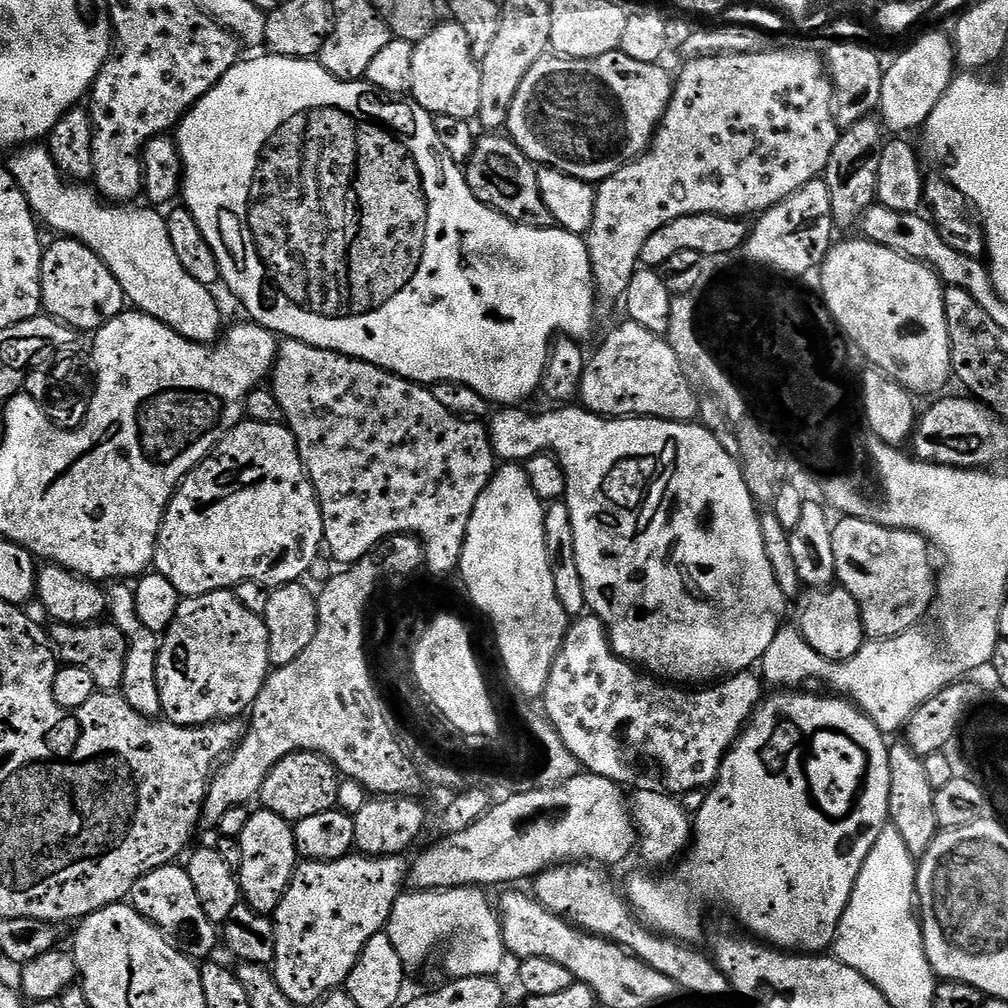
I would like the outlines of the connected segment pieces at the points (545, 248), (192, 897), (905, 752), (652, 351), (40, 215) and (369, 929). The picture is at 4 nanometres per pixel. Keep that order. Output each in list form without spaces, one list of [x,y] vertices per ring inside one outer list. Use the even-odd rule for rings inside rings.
[[[256,56],[253,60],[241,59],[235,66],[208,91],[189,111],[187,116],[178,125],[178,143],[180,145],[180,157],[184,163],[184,179],[182,181],[182,204],[188,209],[188,213],[198,222],[202,234],[206,234],[206,242],[210,242],[210,250],[214,250],[214,258],[218,258],[221,281],[244,303],[244,308],[249,312],[255,323],[267,328],[269,332],[280,338],[301,340],[315,348],[329,348],[332,352],[341,352],[344,356],[353,356],[355,360],[364,360],[387,372],[393,372],[415,384],[425,386],[437,386],[436,384],[465,384],[472,392],[477,392],[484,400],[493,400],[496,406],[516,406],[527,396],[532,396],[543,385],[544,371],[548,365],[548,353],[550,345],[557,335],[563,334],[568,338],[581,338],[592,332],[592,323],[596,320],[596,300],[598,293],[592,278],[592,263],[588,253],[588,245],[584,236],[576,236],[567,232],[564,228],[535,228],[511,220],[503,216],[493,208],[487,208],[470,190],[470,186],[464,177],[464,169],[452,161],[450,154],[446,154],[446,146],[442,146],[442,138],[438,138],[436,121],[432,113],[418,106],[411,98],[393,98],[387,92],[377,92],[375,86],[368,83],[367,79],[338,80],[331,76],[319,59],[295,60],[289,56]]]
[[[173,862],[164,864],[158,870],[150,870],[150,874],[142,874],[138,882],[134,882],[134,890],[130,897],[130,903],[133,908],[142,914],[155,928],[164,935],[166,942],[174,946],[182,955],[188,956],[193,962],[204,962],[209,959],[218,948],[218,928],[217,925],[206,918],[206,910],[202,910],[202,902],[198,902],[198,894],[194,891],[194,882],[190,882],[190,874],[187,867]]]
[[[907,742],[893,743],[888,749],[890,758],[890,824],[897,828],[906,842],[906,850],[917,858],[926,855],[930,842],[934,842],[937,832],[941,831],[938,813],[934,810],[936,789],[930,786],[926,778],[926,766],[923,759]]]
[[[623,322],[600,344],[596,353],[587,357],[582,386],[578,397],[579,403],[588,411],[609,418],[631,418],[646,416],[653,420],[679,420],[692,422],[700,415],[700,397],[679,358],[674,354],[667,339],[659,331],[641,324]]]
[[[26,146],[13,156],[16,157],[7,161],[6,167],[18,182],[22,194],[26,194],[28,205],[36,213],[37,221],[61,237],[80,240],[87,248],[94,250],[94,254],[106,262],[110,274],[118,278],[118,286],[122,286],[127,303],[133,309],[158,318],[158,322],[168,324],[178,334],[182,334],[182,338],[199,344],[212,344],[221,335],[220,308],[212,297],[213,289],[202,282],[194,282],[194,278],[182,270],[182,262],[178,262],[178,254],[174,254],[174,246],[170,243],[167,219],[163,215],[159,216],[155,207],[132,208],[136,206],[105,202],[100,193],[91,187],[80,182],[69,182],[58,170],[47,147]]]
[[[349,854],[337,860],[304,860],[297,863],[296,872],[288,884],[282,902],[276,907],[276,959],[274,975],[282,994],[298,1006],[319,1005],[320,1001],[333,992],[343,989],[348,983],[350,970],[358,962],[366,942],[374,934],[384,931],[390,918],[390,910],[400,897],[406,884],[409,861],[399,856],[366,856]]]

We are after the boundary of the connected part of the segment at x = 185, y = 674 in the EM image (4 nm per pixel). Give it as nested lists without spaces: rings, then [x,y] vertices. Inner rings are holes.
[[[231,591],[181,599],[174,622],[163,633],[158,658],[163,719],[196,728],[243,717],[255,704],[273,668],[264,617],[250,614]]]

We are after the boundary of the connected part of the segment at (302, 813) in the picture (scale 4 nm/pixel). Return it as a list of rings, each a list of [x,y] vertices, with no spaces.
[[[295,752],[282,758],[282,762],[278,762],[270,774],[266,774],[266,782],[262,782],[258,800],[264,803],[261,804],[263,811],[273,812],[278,814],[278,818],[295,822],[314,814],[333,811],[337,807],[336,799],[340,796],[339,782],[335,766],[326,757],[317,752]]]

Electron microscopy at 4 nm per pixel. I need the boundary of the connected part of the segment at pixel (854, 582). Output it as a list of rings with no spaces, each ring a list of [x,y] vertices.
[[[846,516],[837,521],[832,524],[836,579],[860,604],[865,633],[884,640],[911,632],[928,616],[928,607],[938,596],[938,576],[934,568],[932,572],[928,541],[916,532],[884,528],[874,520]]]

